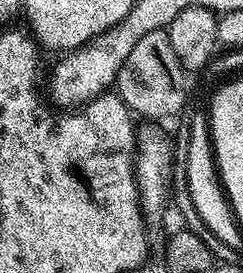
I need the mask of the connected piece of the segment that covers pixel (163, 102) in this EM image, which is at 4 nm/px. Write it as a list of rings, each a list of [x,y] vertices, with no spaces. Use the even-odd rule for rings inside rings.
[[[167,30],[151,31],[134,45],[130,57],[126,57],[116,75],[114,87],[129,111],[137,116],[145,115],[143,118],[148,121],[160,121],[163,115],[172,115],[183,109],[188,99],[188,79],[189,72],[185,71],[182,61],[178,61]]]

